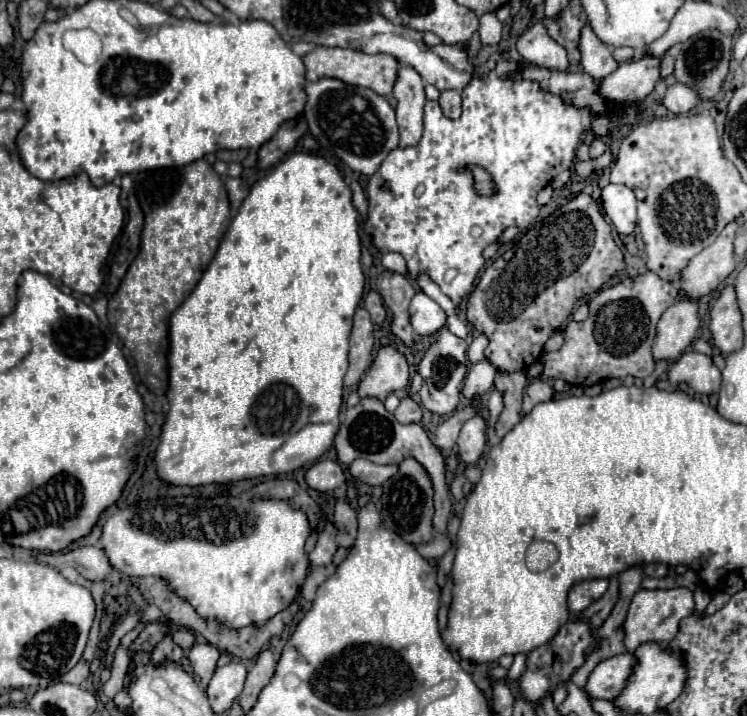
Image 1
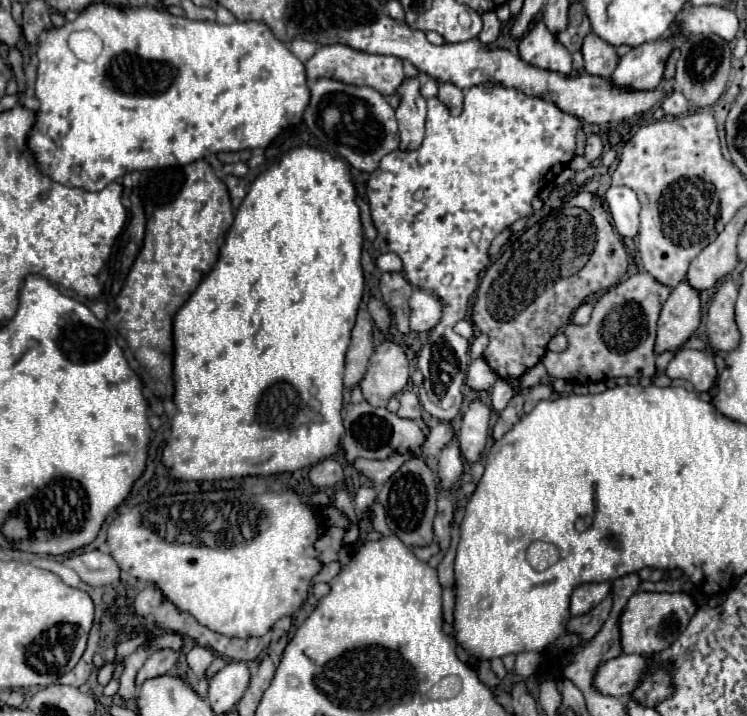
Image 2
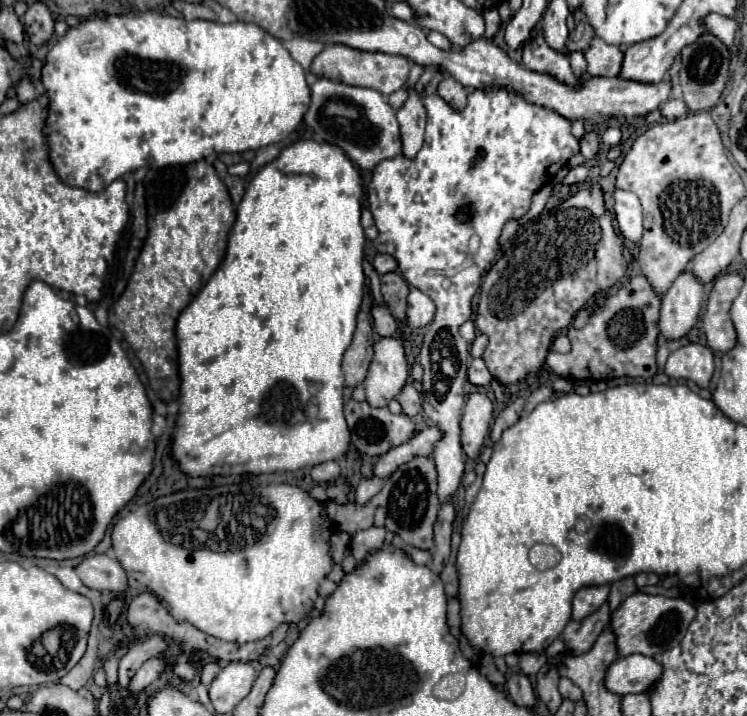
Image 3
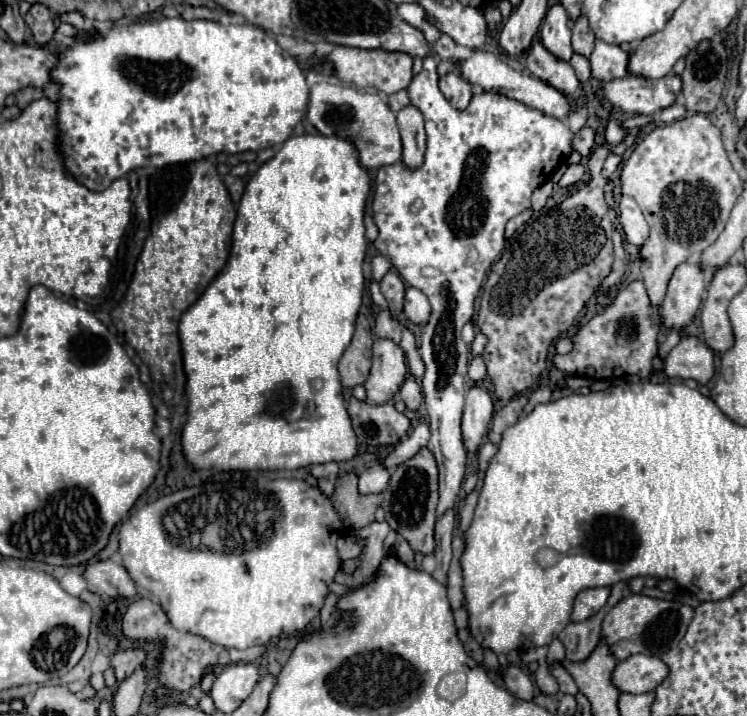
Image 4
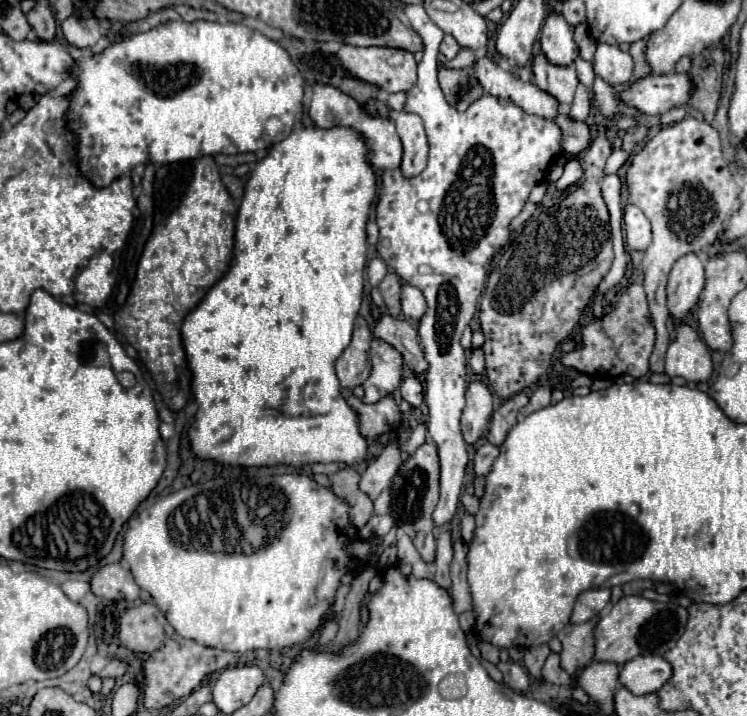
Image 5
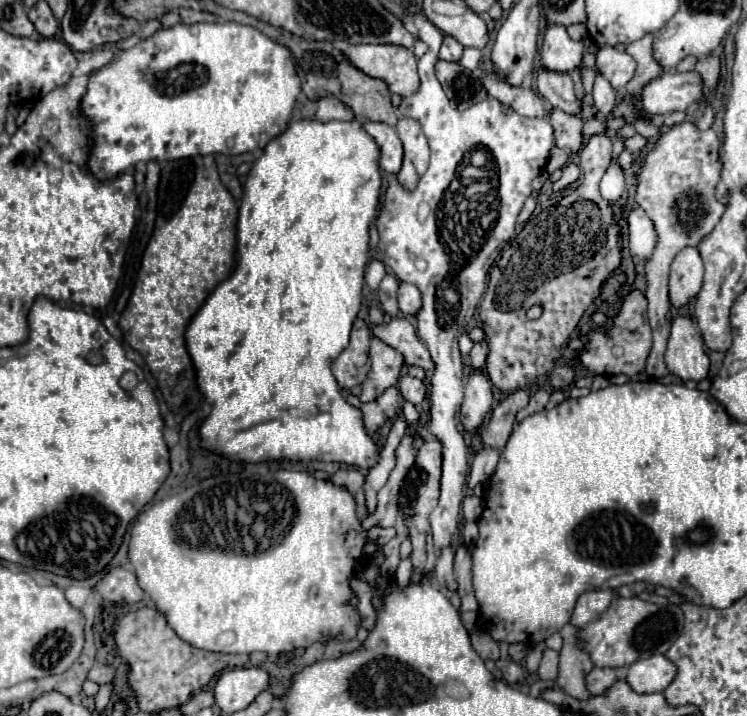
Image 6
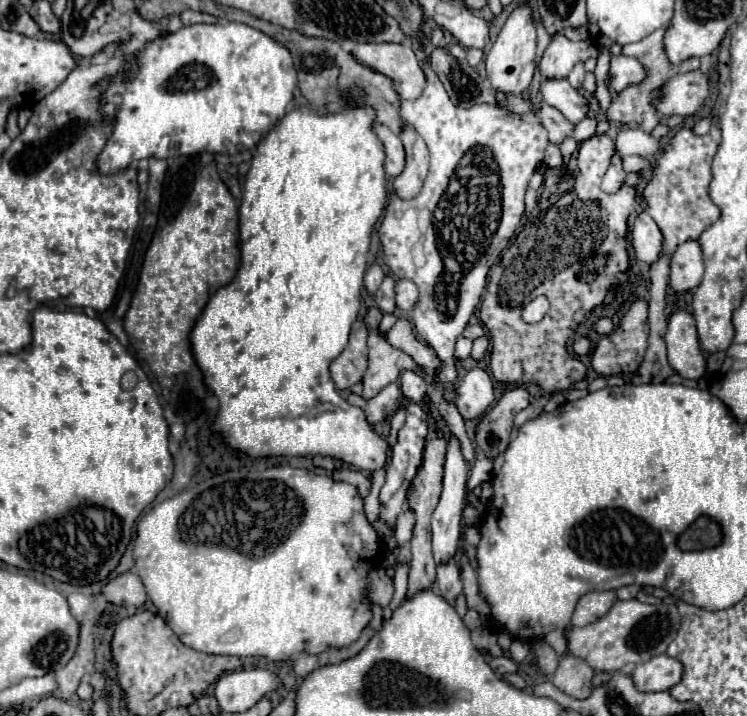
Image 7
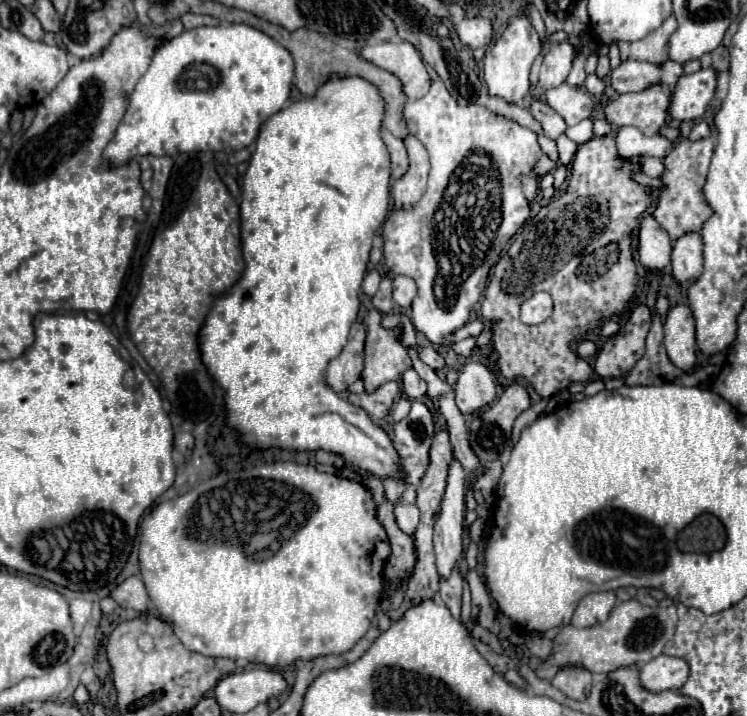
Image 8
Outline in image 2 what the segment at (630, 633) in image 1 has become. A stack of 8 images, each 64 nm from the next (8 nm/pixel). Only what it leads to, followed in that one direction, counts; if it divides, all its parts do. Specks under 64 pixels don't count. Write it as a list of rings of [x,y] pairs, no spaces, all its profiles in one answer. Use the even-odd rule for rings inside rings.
[[[636,592],[624,612],[620,614],[620,644],[624,654],[642,654],[652,656],[666,650],[688,626],[698,606],[688,594],[652,594],[652,592]]]

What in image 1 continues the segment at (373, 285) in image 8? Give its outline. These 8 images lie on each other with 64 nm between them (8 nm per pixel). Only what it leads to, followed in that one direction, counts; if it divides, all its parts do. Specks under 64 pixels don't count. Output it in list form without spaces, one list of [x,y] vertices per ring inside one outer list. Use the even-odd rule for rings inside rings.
[[[394,252],[384,254],[384,256],[382,256],[382,266],[384,266],[386,270],[390,270],[390,272],[406,274],[406,262],[404,262],[404,258],[402,258],[400,254],[394,254]]]

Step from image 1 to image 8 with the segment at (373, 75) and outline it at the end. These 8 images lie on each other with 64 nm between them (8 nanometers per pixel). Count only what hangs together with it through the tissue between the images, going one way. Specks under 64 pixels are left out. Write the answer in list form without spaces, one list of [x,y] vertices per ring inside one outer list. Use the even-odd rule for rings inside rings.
[[[400,40],[400,42],[384,42],[384,44],[374,44],[374,46],[364,46],[360,50],[360,54],[368,62],[396,74],[402,80],[404,94],[410,100],[422,98],[430,90],[432,78],[424,66],[420,54],[416,52],[416,48],[410,42]]]

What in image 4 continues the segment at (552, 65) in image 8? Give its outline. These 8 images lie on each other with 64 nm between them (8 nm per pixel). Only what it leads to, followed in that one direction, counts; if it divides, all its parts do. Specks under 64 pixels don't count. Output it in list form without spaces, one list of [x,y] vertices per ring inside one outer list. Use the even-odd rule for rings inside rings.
[[[556,4],[548,10],[544,22],[542,22],[542,30],[540,30],[540,40],[544,44],[544,48],[560,58],[560,60],[570,60],[574,50],[572,50],[572,32],[568,28],[568,16],[566,16],[566,10]]]

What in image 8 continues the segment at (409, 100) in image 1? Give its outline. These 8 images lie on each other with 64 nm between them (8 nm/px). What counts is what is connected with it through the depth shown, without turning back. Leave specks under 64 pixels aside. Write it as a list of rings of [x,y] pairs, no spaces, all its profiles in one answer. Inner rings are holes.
[[[408,136],[404,140],[408,156],[410,156],[410,168],[408,172],[392,184],[392,200],[394,208],[412,208],[424,194],[426,190],[426,180],[428,180],[428,154],[418,138]]]

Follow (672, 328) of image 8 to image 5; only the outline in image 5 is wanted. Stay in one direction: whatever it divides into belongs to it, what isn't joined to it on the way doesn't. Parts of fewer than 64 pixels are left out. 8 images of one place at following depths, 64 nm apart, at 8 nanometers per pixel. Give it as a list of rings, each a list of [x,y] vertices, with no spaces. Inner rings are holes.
[[[680,322],[676,326],[676,338],[668,346],[666,374],[692,382],[706,382],[712,374],[710,350],[698,332],[686,322]]]

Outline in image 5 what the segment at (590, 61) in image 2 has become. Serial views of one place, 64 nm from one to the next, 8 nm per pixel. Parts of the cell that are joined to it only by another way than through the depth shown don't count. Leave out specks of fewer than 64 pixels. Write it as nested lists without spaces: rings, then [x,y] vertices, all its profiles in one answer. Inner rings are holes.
[[[598,44],[592,66],[596,76],[600,76],[602,80],[606,80],[612,86],[622,86],[632,80],[634,60],[628,52],[622,52],[618,46]]]

